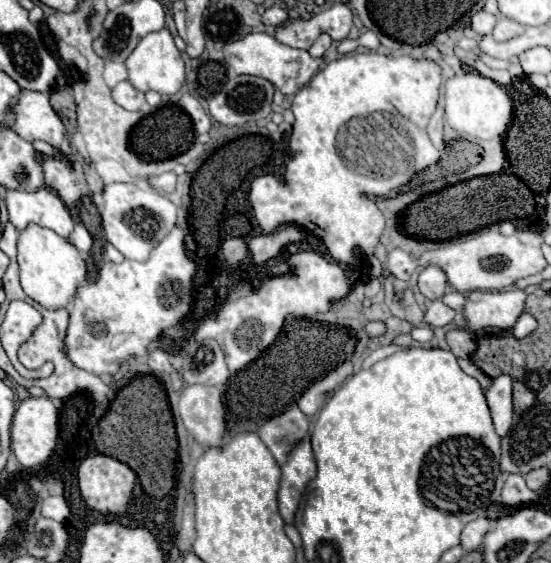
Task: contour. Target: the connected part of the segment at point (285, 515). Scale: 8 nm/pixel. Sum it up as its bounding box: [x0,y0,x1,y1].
[278,441,316,525]

